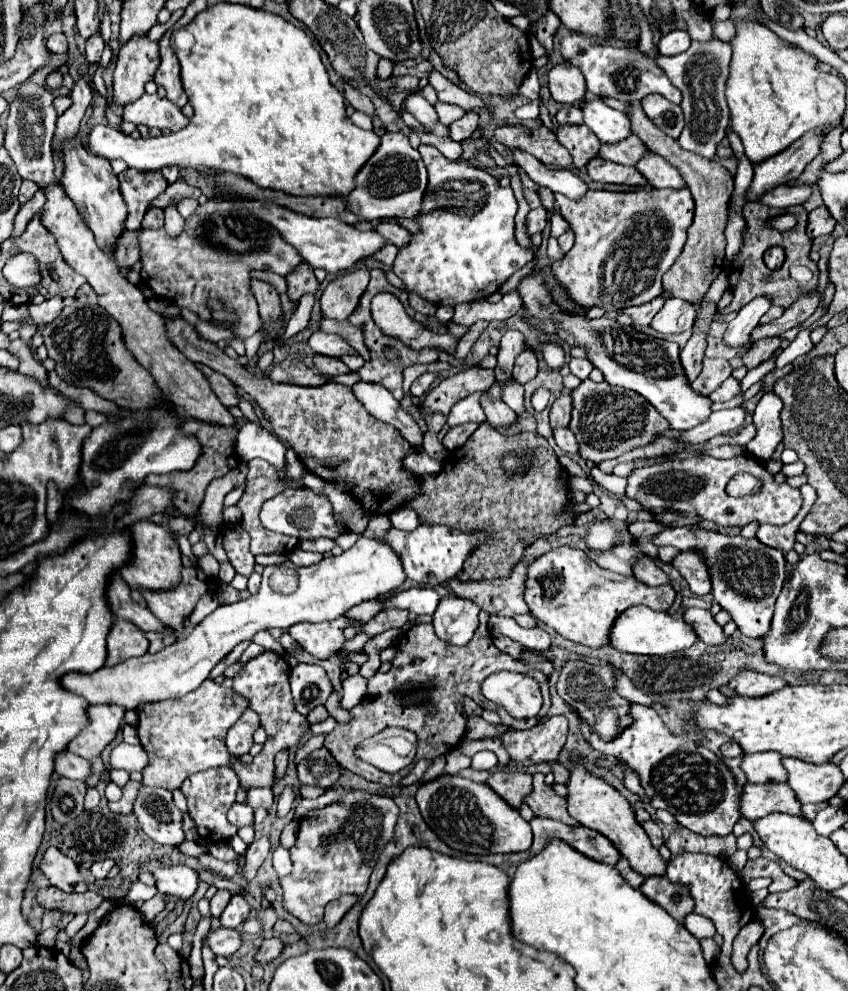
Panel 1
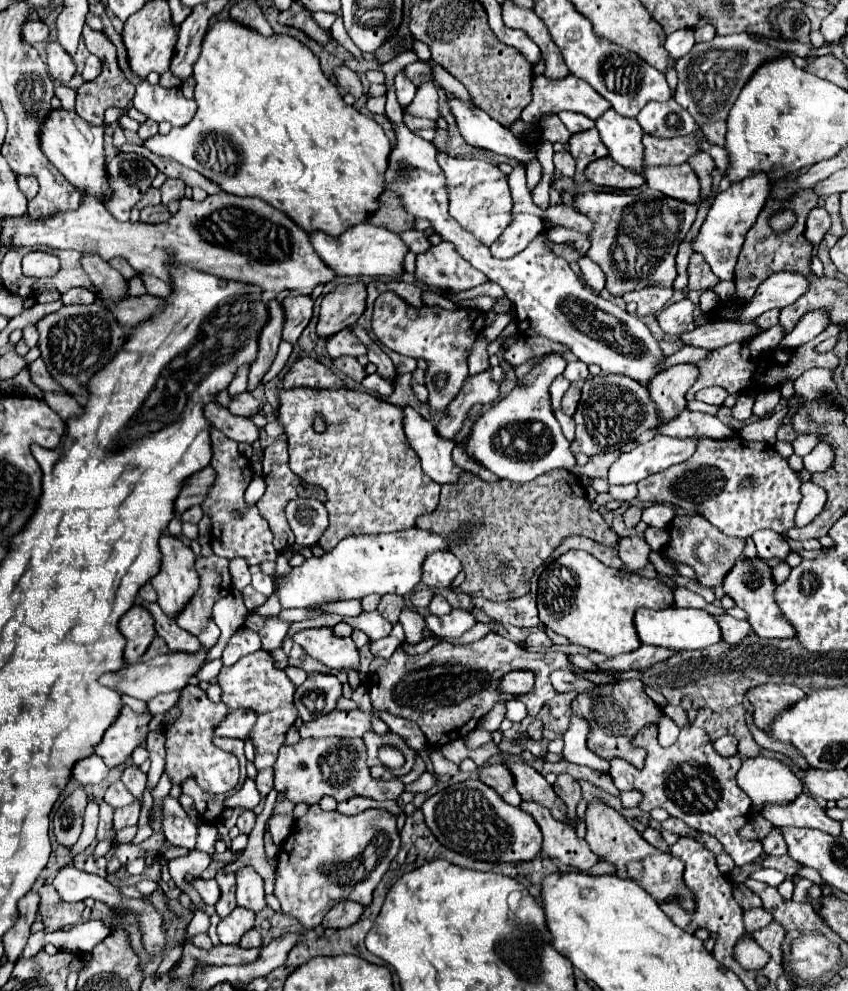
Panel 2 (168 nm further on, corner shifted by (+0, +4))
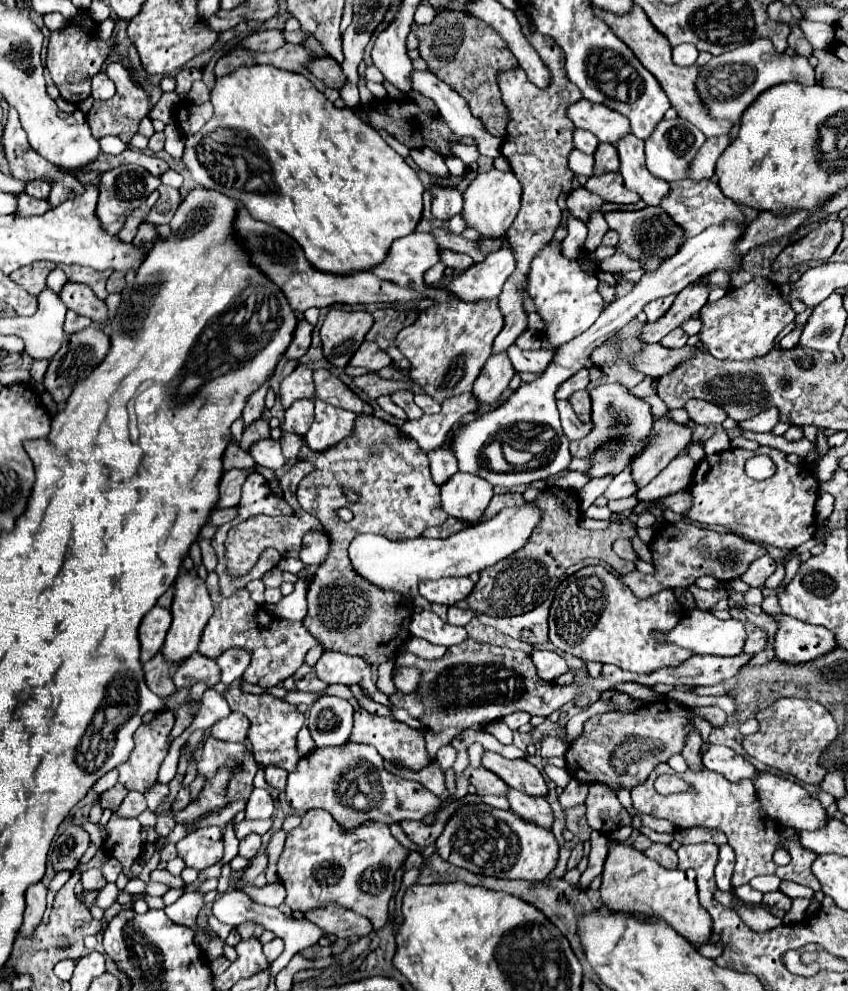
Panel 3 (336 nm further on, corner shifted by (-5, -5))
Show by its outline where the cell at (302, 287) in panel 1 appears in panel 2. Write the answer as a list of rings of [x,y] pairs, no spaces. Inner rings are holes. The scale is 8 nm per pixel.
[[[286,296],[282,302],[284,308],[284,328],[282,328],[282,340],[296,344],[302,330],[308,326],[312,318],[312,298],[310,296]]]

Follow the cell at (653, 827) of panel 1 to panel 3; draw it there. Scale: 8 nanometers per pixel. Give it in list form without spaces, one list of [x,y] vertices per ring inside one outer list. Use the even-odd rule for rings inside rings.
[[[653,843],[645,855],[653,861],[657,861],[659,865],[667,867],[667,869],[675,869],[677,867],[677,853],[669,847],[669,845],[661,845],[661,843]]]

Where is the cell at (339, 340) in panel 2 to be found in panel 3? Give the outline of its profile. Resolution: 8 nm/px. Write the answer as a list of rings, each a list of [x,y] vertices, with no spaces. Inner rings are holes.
[[[363,341],[363,345],[351,357],[349,367],[365,367],[369,371],[379,371],[381,367],[387,367],[389,363],[391,363],[391,357],[385,351],[381,351],[377,343]]]

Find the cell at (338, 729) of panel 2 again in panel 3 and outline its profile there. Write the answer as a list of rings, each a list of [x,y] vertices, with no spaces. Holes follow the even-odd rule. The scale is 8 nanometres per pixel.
[[[357,709],[355,711],[355,723],[353,723],[353,731],[351,731],[349,741],[353,741],[353,743],[369,743],[387,761],[401,761],[403,767],[411,767],[413,771],[419,771],[421,767],[425,767],[429,763],[429,757],[427,757],[427,751],[425,751],[423,733],[419,733],[419,731],[411,729],[409,725],[405,725],[401,721],[395,721],[395,719],[373,717],[365,709]]]

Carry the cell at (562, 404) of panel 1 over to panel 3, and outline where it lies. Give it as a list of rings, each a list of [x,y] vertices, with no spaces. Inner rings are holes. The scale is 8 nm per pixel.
[[[589,391],[573,393],[573,395],[569,397],[569,403],[571,403],[573,411],[577,413],[577,417],[579,417],[583,423],[589,423],[589,421],[591,421],[591,399],[589,399]]]

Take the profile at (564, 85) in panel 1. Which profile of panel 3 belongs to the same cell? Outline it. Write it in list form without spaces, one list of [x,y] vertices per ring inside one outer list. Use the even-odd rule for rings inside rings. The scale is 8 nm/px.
[[[579,99],[577,103],[567,107],[567,117],[575,123],[575,127],[587,129],[593,135],[597,135],[599,141],[615,143],[619,137],[629,133],[629,121],[621,113],[615,113],[613,109],[591,103],[587,99]]]

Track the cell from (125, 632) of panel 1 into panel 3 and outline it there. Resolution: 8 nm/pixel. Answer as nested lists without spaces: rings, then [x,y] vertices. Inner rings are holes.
[[[155,605],[139,625],[139,643],[141,643],[141,663],[147,663],[155,653],[161,651],[165,633],[171,625],[171,611]]]

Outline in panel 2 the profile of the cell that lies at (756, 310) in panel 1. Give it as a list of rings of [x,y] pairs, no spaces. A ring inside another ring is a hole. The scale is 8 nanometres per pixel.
[[[794,272],[772,274],[758,286],[754,298],[742,310],[742,320],[748,322],[760,316],[764,310],[786,308],[794,304],[800,296],[808,292],[808,286],[810,286],[810,280],[802,274],[794,274]]]

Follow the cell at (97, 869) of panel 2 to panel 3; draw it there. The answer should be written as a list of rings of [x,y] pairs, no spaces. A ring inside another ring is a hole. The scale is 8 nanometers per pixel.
[[[87,869],[87,871],[83,871],[81,883],[83,883],[83,889],[103,889],[107,885],[101,869]]]

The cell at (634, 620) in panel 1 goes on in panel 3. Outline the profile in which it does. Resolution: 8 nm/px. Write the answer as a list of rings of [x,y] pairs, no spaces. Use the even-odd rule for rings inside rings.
[[[695,609],[689,615],[685,615],[677,627],[673,627],[671,631],[663,633],[663,631],[653,631],[651,633],[655,637],[655,641],[663,641],[663,643],[671,643],[677,647],[683,647],[695,655],[717,655],[717,657],[735,657],[741,653],[743,649],[743,623],[735,621],[735,619],[727,619],[721,621],[717,619],[711,611],[701,611]]]

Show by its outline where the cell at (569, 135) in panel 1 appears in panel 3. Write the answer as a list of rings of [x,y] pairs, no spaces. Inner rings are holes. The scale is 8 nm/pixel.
[[[599,143],[597,151],[595,151],[595,175],[607,173],[607,171],[617,171],[619,169],[619,157],[617,157],[617,149],[611,143]]]

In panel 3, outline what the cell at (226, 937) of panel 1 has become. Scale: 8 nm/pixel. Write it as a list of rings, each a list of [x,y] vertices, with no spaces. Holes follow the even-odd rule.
[[[273,939],[273,941],[265,943],[263,945],[263,953],[265,953],[267,961],[275,961],[283,953],[283,941],[281,939]]]

